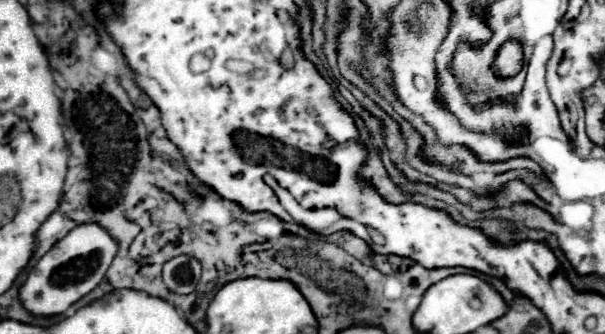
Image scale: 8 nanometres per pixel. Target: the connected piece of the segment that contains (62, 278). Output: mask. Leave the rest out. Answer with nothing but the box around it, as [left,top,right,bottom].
[18,223,118,317]

